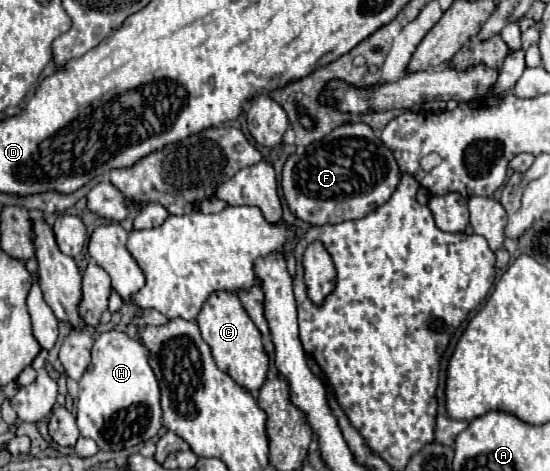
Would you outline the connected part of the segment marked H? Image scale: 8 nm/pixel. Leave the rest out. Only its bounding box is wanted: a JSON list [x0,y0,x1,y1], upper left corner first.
[77,330,161,450]

